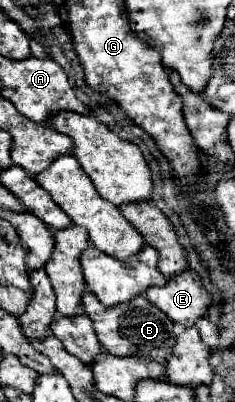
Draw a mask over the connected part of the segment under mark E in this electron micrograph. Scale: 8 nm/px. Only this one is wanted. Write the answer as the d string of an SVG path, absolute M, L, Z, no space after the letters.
M192 270L172 276L162 288L148 288L146 298L158 306L170 320L190 328L206 316L212 296L204 288L200 276Z

